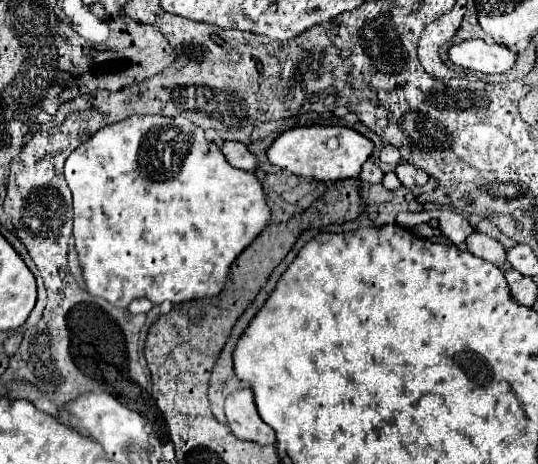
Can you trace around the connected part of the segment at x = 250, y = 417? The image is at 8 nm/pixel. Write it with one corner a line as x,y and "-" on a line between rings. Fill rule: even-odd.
249,387
237,389
227,397
225,415
237,439
253,441
259,445
275,443
275,431
271,431
271,427
267,427
263,419
259,419
259,413
253,403
253,393

